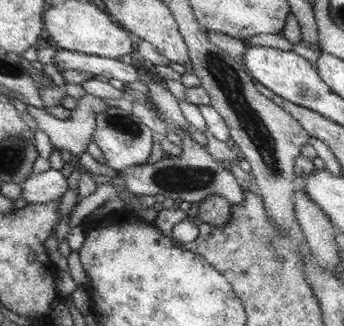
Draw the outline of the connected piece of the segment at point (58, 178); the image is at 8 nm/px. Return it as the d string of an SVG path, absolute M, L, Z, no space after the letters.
M49 169L42 173L33 173L22 181L22 198L26 203L50 203L64 196L73 180L68 180L62 172Z

